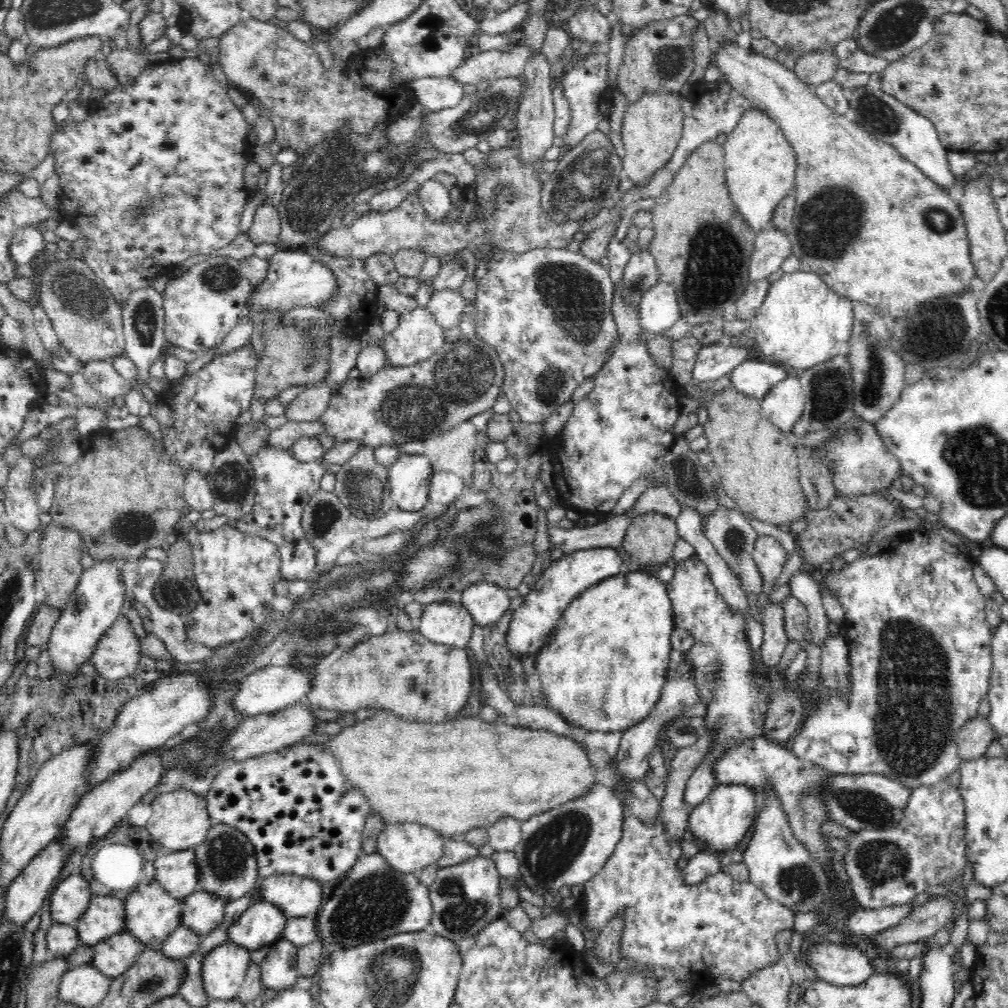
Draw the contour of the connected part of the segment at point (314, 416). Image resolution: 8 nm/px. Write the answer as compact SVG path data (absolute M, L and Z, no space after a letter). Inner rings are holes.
M320 382L306 388L285 408L288 421L318 421L328 408L333 393L331 385Z

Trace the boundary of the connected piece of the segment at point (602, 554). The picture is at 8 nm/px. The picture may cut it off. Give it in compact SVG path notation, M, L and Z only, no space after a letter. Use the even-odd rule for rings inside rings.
M612 547L575 550L547 564L542 578L534 583L531 590L524 590L525 601L514 611L506 636L506 643L512 653L518 653L523 658L527 655L535 656L551 638L568 605L587 588L620 574L620 564L622 558L618 550Z

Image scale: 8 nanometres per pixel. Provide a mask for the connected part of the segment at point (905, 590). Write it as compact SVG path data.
M924 507L913 511L914 517L910 518L912 522L910 528L914 529L897 534L898 538L889 538L887 549L880 551L877 555L859 556L855 561L845 563L841 571L830 570L824 574L823 584L844 608L845 616L842 626L846 628L848 634L845 639L849 648L850 685L852 686L844 698L835 694L830 695L828 691L822 690L820 700L806 704L808 714L802 730L789 745L796 756L821 766L827 772L842 773L842 775L882 774L912 789L946 781L952 772L958 771L958 766L963 760L956 745L957 735L968 719L978 716L980 700L986 698L990 690L990 676L993 670L991 651L993 632L985 617L987 598L980 593L980 588L972 575L974 561L966 550L944 541L940 535L936 534L936 529L942 526L942 521L938 520L938 516L930 514Z

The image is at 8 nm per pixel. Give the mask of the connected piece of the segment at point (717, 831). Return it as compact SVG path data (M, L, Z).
M718 783L698 807L693 808L688 824L693 838L706 843L710 852L734 850L754 824L759 797L748 785Z

